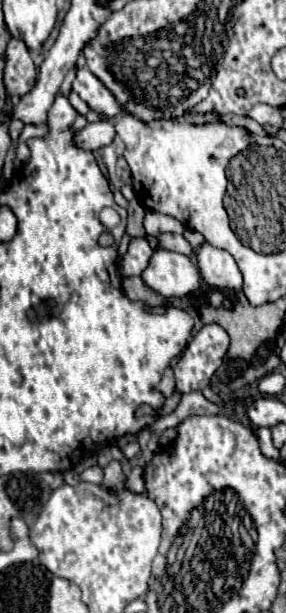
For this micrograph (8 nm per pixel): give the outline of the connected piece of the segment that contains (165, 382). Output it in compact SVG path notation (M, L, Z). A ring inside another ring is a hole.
M168 367L164 371L164 377L162 377L160 385L158 385L158 391L162 391L162 393L174 393L174 373L172 373L172 367Z

